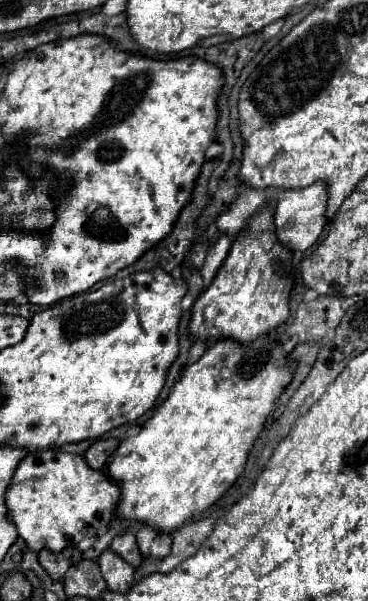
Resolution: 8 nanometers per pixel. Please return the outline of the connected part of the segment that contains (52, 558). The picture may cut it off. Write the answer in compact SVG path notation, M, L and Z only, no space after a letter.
M71 547L61 553L53 553L53 551L43 549L43 551L39 551L39 563L47 569L47 573L51 575L53 581L61 581L65 571L73 563L73 553L75 553L75 549L71 549Z

